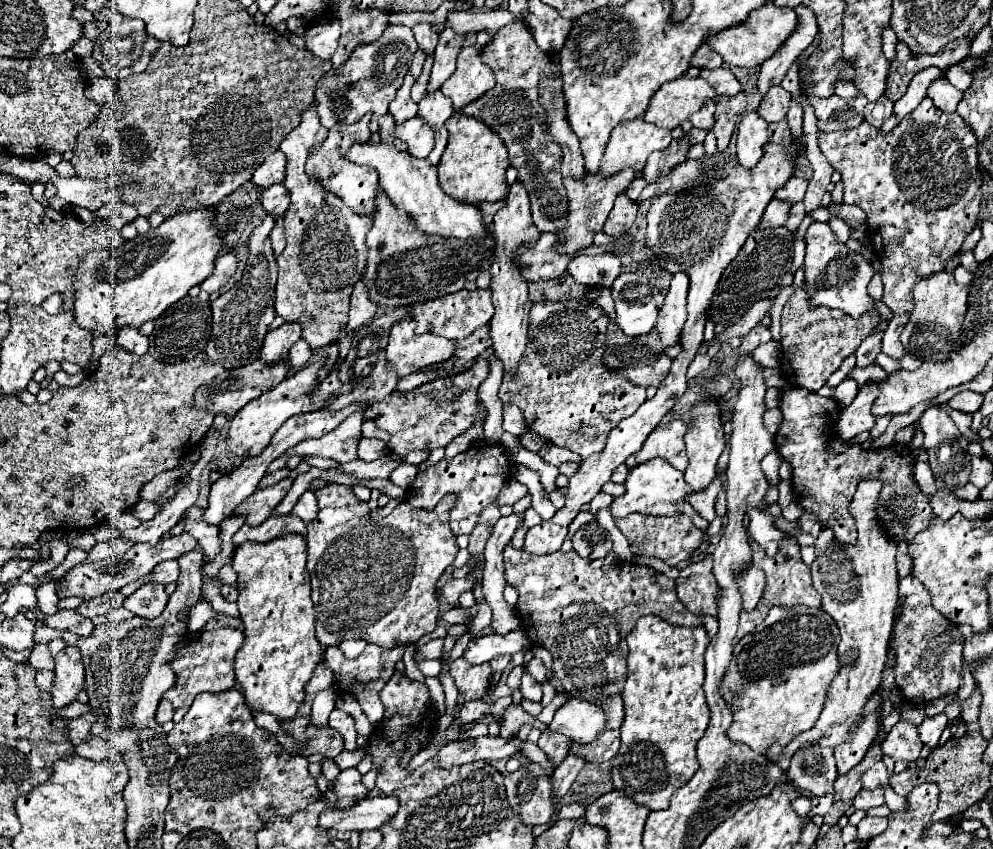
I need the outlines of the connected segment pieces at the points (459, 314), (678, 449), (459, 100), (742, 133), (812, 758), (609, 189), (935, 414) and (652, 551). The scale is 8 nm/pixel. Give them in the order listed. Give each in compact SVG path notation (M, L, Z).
M463 289L457 293L445 295L445 297L437 297L431 301L409 305L407 309L409 309L409 315L413 317L413 321L417 323L417 327L415 327L417 333L437 333L437 335L453 339L453 341L469 337L475 329L487 325L495 313L489 289L477 289L477 291Z
M683 421L657 425L657 429L653 429L653 433L649 433L649 437L645 439L645 445L641 447L641 451L629 457L625 465L633 469L649 459L663 457L671 465L677 465L677 469L687 469L687 453L685 453L685 441L683 441L685 433L687 433L687 425Z
M463 47L457 57L457 69L445 81L441 91L453 101L453 109L459 111L477 97L483 97L489 89L493 89L493 85L493 71L481 61L477 47Z
M755 111L747 113L737 129L737 157L745 169L753 169L763 157L763 147L767 145L767 121L763 121Z
M803 745L791 759L787 769L791 781L813 793L817 799L831 797L833 801L833 783L837 779L837 767L833 749L821 749L819 745Z
M623 169L615 177L605 177L605 173L595 173L595 175L585 173L585 177L581 177L581 181L577 181L575 177L563 177L563 185L569 193L569 217L567 217L569 225L559 233L561 245L557 247L557 251L573 255L573 253L577 253L577 249L589 247L593 243L593 235L603 229L603 223L613 209L615 197L629 187L633 177L635 177L633 169Z
M939 403L927 405L927 409L919 417L919 425L921 425L923 435L925 435L925 447L929 453L929 465L933 469L933 473L939 479L943 479L943 483L947 483L947 485L953 483L953 485L963 487L969 481L969 471L971 471L971 465L969 465L971 455L967 451L967 447L969 447L967 437L961 435L957 425L953 423L953 419L943 409L939 409Z
M631 513L629 517L623 517L621 521L615 521L619 531L627 537L631 543L633 555L645 555L645 557L657 557L665 561L667 565L675 567L677 563L689 559L693 551L703 543L705 533L699 531L687 515L677 515L677 517L651 517L651 515L641 515L641 513Z

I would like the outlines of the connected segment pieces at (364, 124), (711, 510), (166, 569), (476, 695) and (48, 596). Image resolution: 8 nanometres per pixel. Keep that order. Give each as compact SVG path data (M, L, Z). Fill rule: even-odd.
M369 115L361 117L357 123L351 123L351 125L335 125L333 129L329 129L329 137L325 139L323 145L319 145L317 149L313 149L311 157L307 159L307 173L315 173L319 175L321 179L321 185L327 189L327 191L333 191L337 197L341 197L351 209L361 209L363 215L373 215L373 201L379 193L379 183L377 183L377 171L375 169L369 169L369 167L361 167L361 165L355 165L351 161L345 161L341 157L343 151L349 149L349 145L353 145L355 141L357 143L367 143L369 137L371 137L371 131L369 131Z
M719 476L704 490L688 495L685 500L689 502L695 511L709 523L717 516L715 511L715 500L722 487Z
M173 559L173 561L163 561L163 563L159 563L159 565L153 569L153 573L151 573L151 581L153 581L153 583L163 583L163 585L177 581L177 577L179 577L179 563L177 563L175 559Z
M463 657L451 663L451 675L457 683L457 689L465 695L465 701L483 699L489 689L489 663L485 665L469 665Z
M49 579L49 583L43 583L37 587L37 601L39 601L39 609L45 615L53 615L59 611L59 607L57 607L59 597L55 593L55 581L53 579Z

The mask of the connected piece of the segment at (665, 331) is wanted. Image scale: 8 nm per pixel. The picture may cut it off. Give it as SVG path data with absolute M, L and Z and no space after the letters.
M685 271L675 273L671 279L669 293L665 297L665 305L659 311L659 319L655 329L661 335L661 345L671 347L679 339L679 331L687 319L687 291L689 291L689 275Z

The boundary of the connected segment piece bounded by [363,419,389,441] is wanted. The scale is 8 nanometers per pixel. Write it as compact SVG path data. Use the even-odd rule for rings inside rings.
M365 419L363 421L363 437L379 437L379 439L383 439L383 441L389 441L389 435L385 433L385 431L381 431L373 421L369 421L369 419Z

